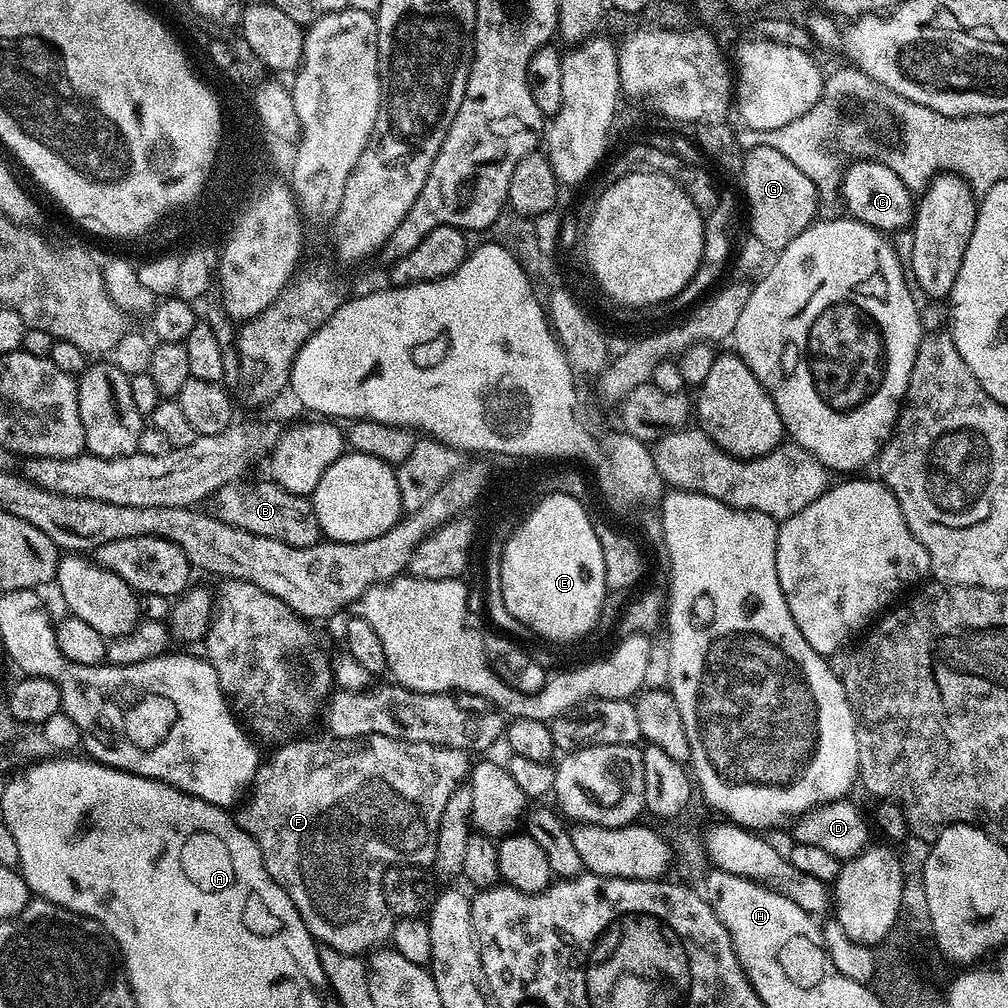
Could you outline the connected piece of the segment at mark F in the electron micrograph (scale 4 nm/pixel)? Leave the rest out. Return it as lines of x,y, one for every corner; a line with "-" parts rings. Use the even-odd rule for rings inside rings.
360,736
356,740
336,740
329,748
320,740
300,739
296,738
291,742
279,745
273,751
276,753
269,760
267,757
256,769
252,786
246,793
246,799
239,805
240,813
235,813
234,819
242,830
246,830
246,834
250,834
250,838
254,838
270,878
274,878
274,882
278,882
278,886
282,886
282,890
286,890
286,894
290,894
290,902
294,902
298,914
302,914
302,922
306,922
306,930
310,930
317,945
333,948
342,954
351,956
368,954
387,945
392,939
394,917
391,910
388,909
383,892
385,869
402,864
428,866
435,861
438,826
442,822
442,810
446,807
450,794
454,794
456,787
469,779
470,756
469,753
462,750
443,748
433,744
419,744
389,736

